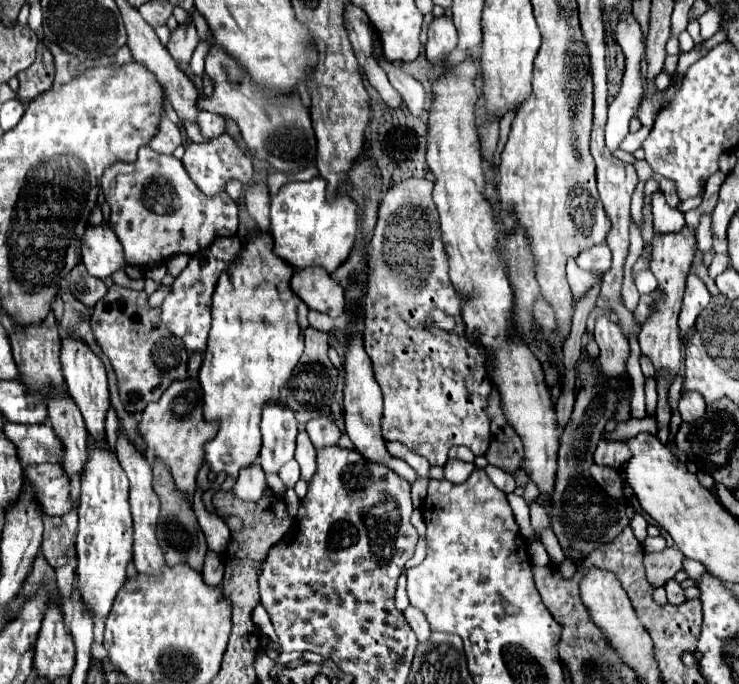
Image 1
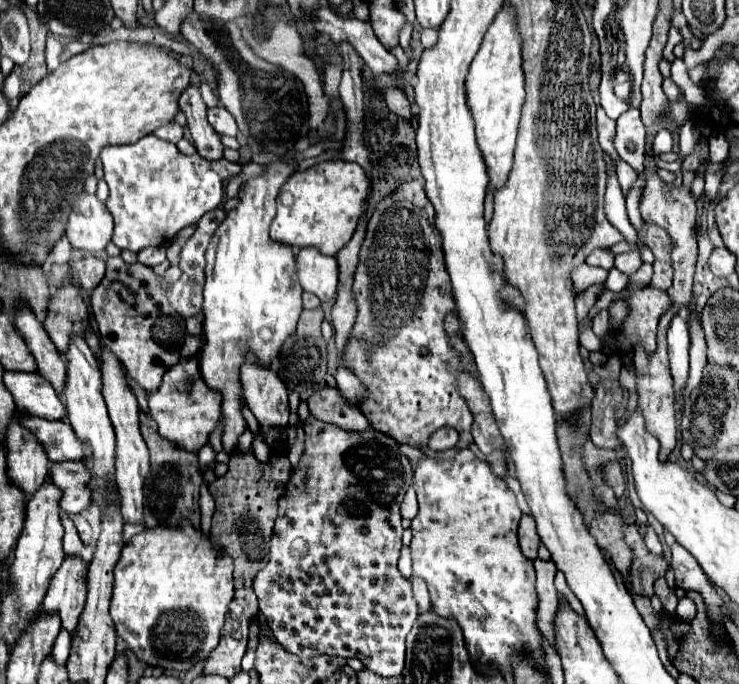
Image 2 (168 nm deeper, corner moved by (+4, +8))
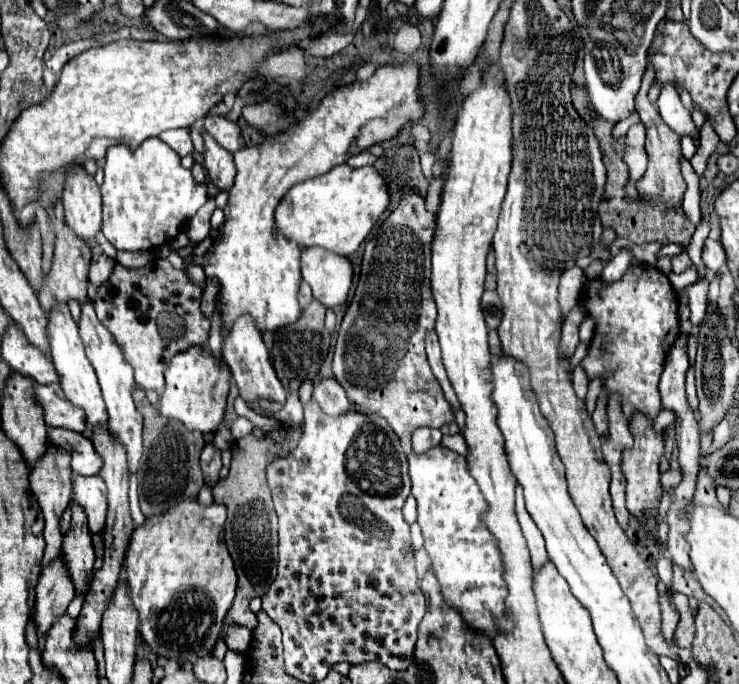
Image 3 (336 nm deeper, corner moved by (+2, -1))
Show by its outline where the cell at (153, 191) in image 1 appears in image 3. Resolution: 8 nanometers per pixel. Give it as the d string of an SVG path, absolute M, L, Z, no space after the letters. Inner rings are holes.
M158 137L146 139L136 149L122 143L110 147L104 165L102 233L120 251L162 247L172 241L206 203L208 187L198 185L192 173L180 165L180 157Z

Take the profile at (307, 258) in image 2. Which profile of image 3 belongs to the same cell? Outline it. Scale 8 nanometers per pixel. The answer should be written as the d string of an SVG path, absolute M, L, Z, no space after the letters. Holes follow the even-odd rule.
M306 247L300 261L302 279L324 307L336 307L346 301L354 275L348 257L334 255L322 247Z

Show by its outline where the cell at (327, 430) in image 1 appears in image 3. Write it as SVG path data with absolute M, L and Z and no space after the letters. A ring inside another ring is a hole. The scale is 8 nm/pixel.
M332 377L322 379L314 385L314 395L312 395L322 411L330 417L338 417L350 409L350 401L346 397L346 391L340 387L340 383Z

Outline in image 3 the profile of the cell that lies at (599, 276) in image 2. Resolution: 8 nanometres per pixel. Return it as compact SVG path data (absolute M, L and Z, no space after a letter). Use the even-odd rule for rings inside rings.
M620 249L620 253L606 263L606 267L602 271L602 281L606 281L606 283L618 281L624 275L624 271L630 267L632 259L634 257L630 255L630 249Z

